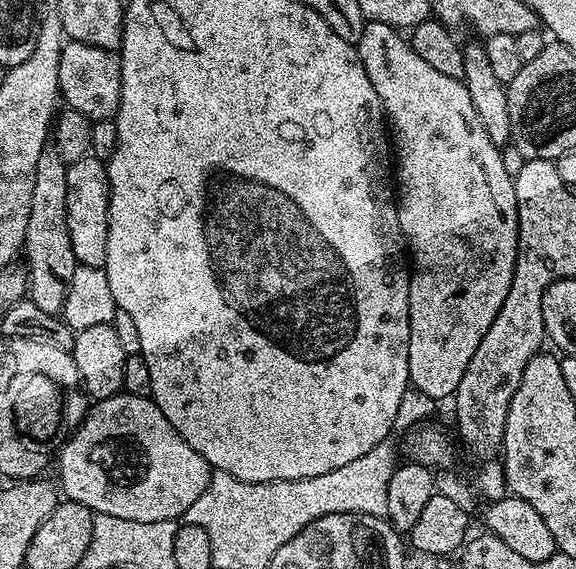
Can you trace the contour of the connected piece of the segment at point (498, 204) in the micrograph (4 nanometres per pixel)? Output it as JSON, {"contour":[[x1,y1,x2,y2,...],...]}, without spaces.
{"contour":[[365,21,362,36,355,43,360,54,362,68,366,68,366,76,370,76,370,84,374,84,374,92,378,92,380,103,384,106,384,116,390,127,390,142,394,147,394,182,398,187,398,220,400,231,406,239,406,250,410,255,410,348,408,349,408,380,415,389,426,392,433,400,451,399,458,388,458,380,462,380,470,360,478,344,482,344,482,336,486,336,490,324,494,324,494,316,498,316,498,308,506,300,506,292,510,292,510,280,516,267,516,249,518,248,518,212,514,196,513,175,510,166,504,163,501,147,495,146,486,136,486,128,482,128,482,120,478,120,478,112,474,112,474,100,470,100,470,92,464,87,463,81,454,76,445,76,437,72,431,64,426,64,418,52,406,41,399,29,387,26,385,22]]}

